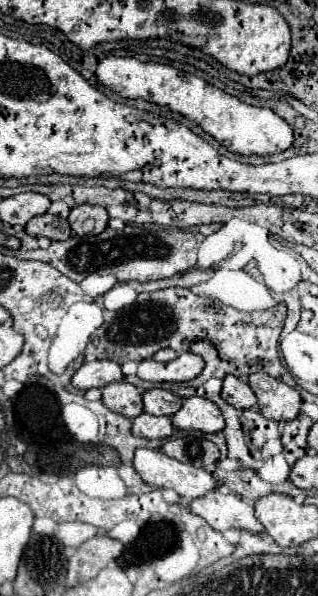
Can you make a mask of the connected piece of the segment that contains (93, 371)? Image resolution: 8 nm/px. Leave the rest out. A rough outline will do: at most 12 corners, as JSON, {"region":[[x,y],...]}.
{"region":[[113,360],[85,362],[71,378],[79,390],[123,380]]}

